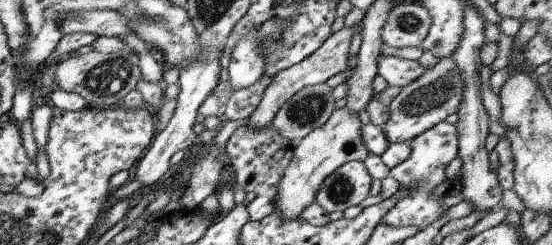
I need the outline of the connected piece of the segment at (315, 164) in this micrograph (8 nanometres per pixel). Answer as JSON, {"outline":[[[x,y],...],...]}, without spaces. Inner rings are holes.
{"outline":[[[344,107],[334,109],[321,127],[310,131],[293,146],[293,155],[278,183],[275,198],[275,211],[283,216],[284,220],[299,216],[303,208],[313,203],[315,192],[318,191],[323,179],[340,165],[353,160],[364,161],[369,153],[361,137],[361,126],[355,112]]]}

